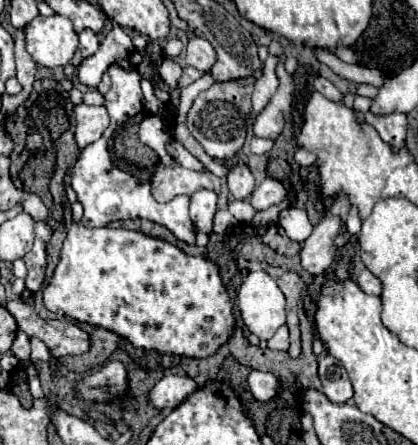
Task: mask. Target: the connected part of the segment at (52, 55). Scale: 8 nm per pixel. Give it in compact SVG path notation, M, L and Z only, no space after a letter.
M35 16L25 26L25 46L31 58L45 66L57 68L71 62L77 50L77 34L69 18L53 16Z

